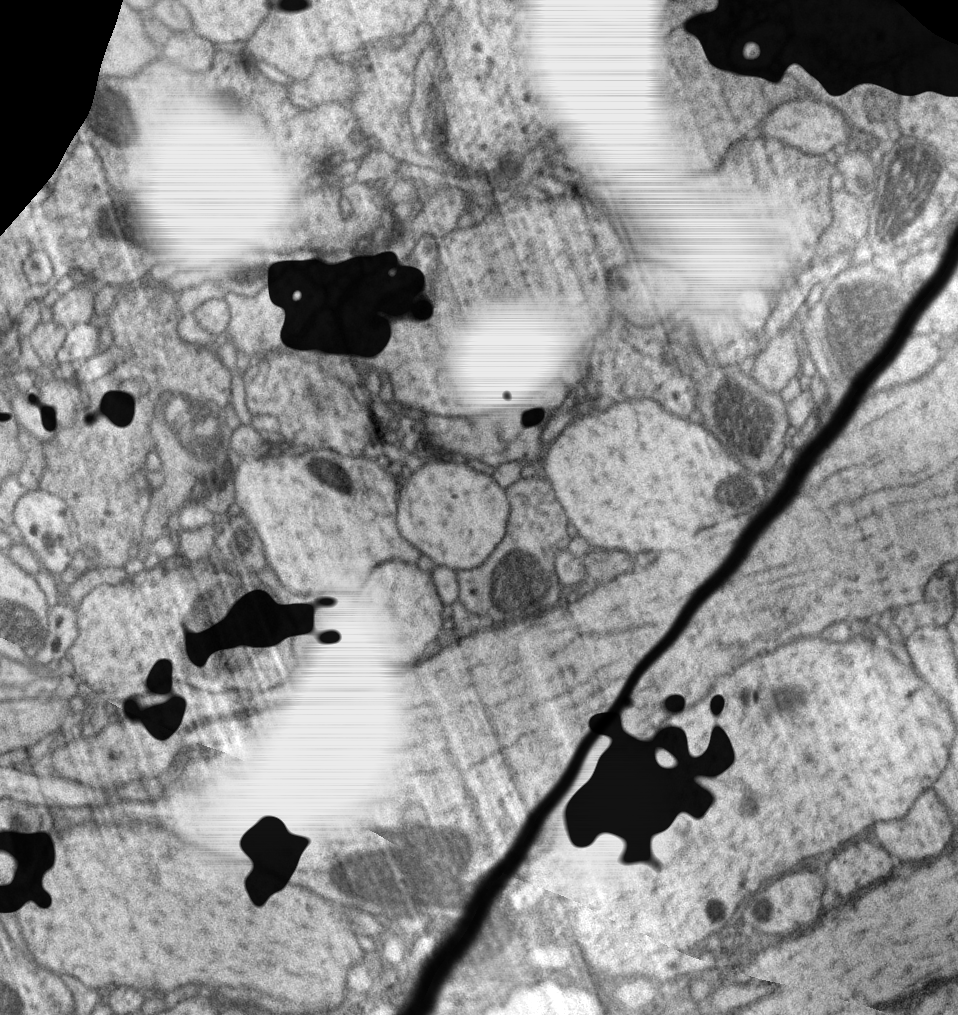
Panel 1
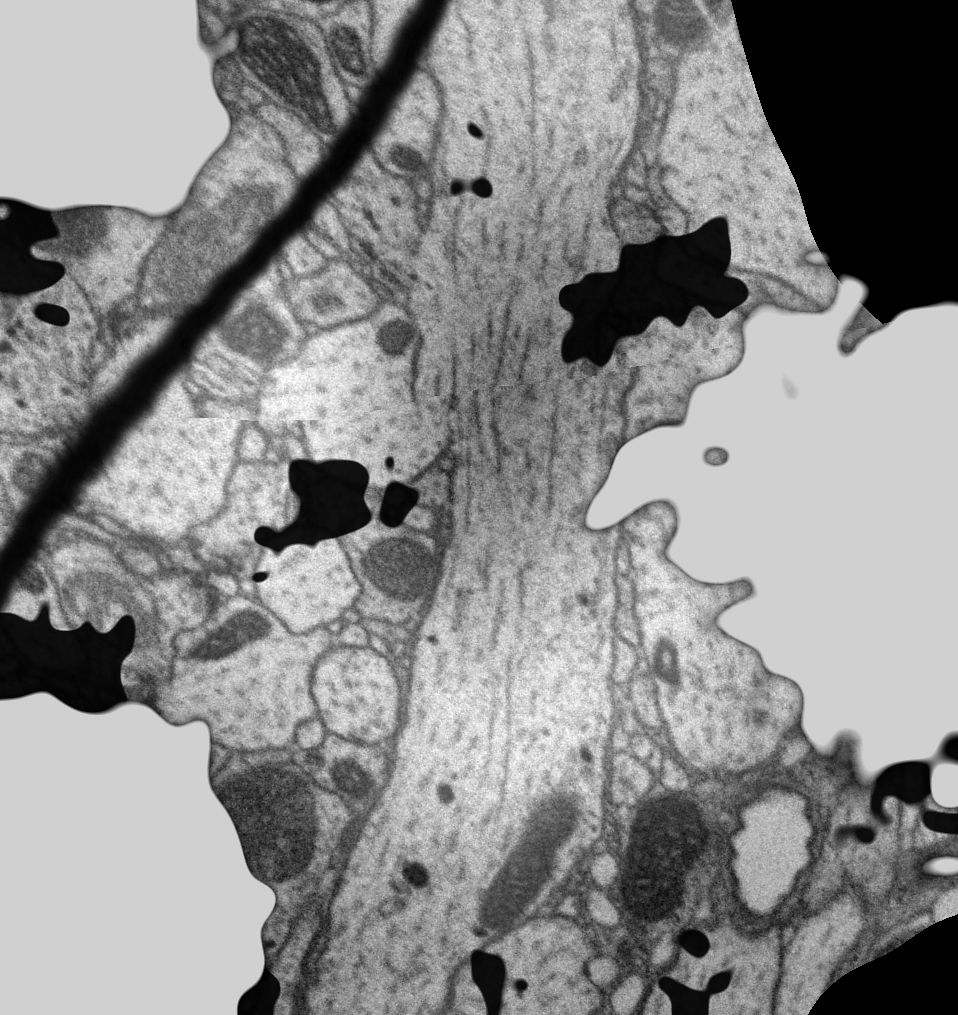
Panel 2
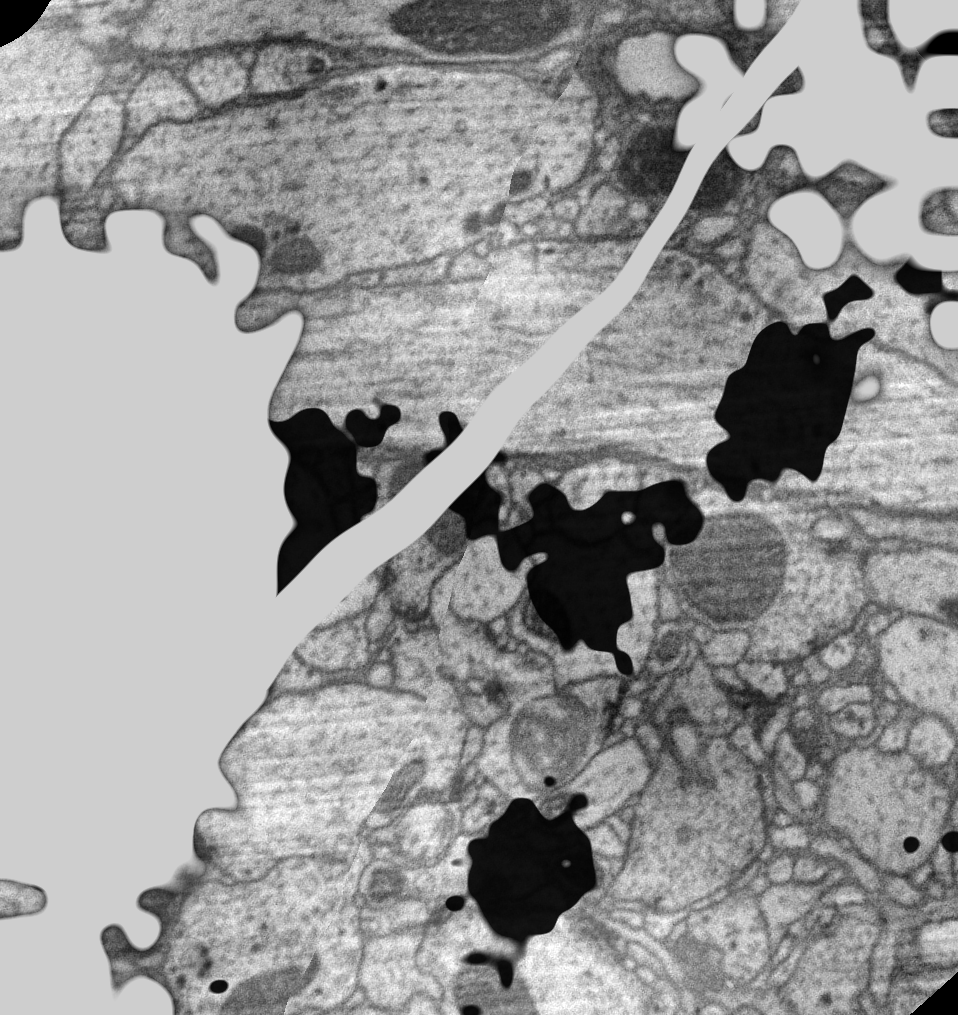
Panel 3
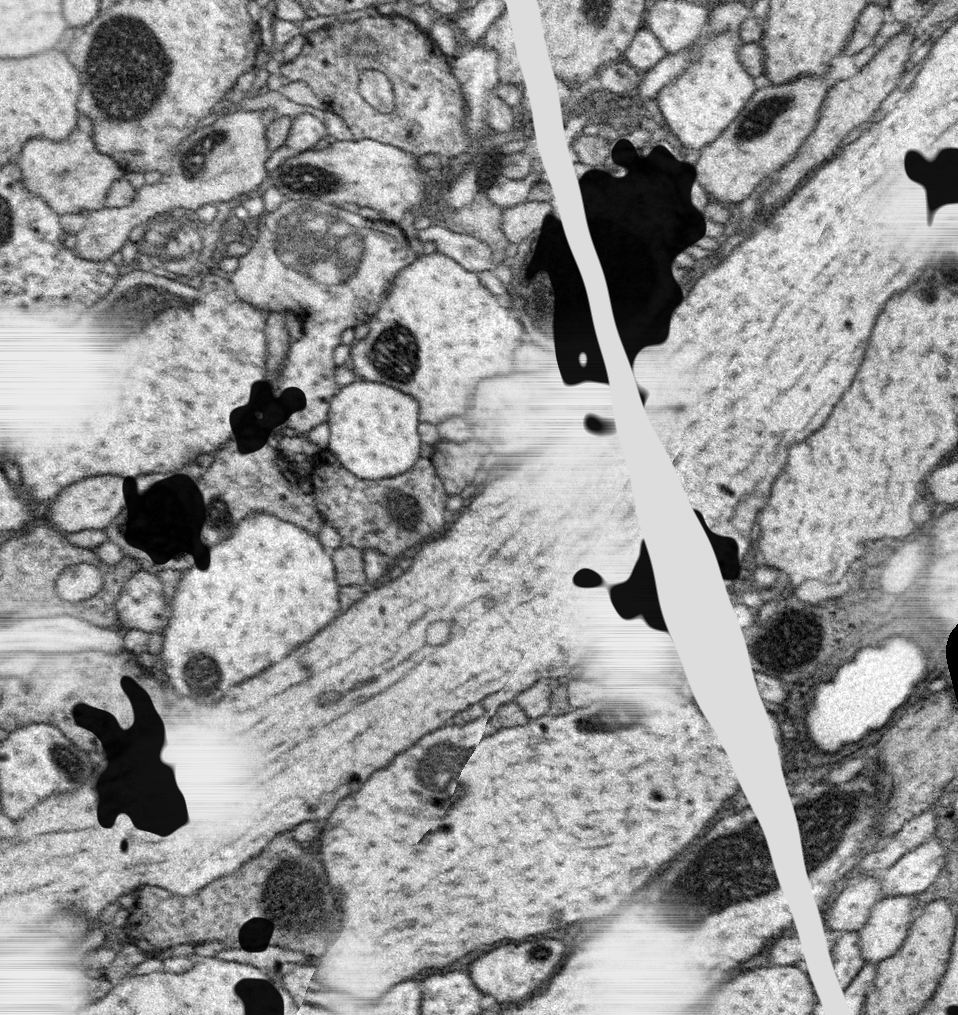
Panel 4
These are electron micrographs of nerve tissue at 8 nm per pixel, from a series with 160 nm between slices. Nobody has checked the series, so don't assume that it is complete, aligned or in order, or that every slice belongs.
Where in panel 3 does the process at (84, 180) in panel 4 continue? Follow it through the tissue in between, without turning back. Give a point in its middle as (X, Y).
(389, 976)

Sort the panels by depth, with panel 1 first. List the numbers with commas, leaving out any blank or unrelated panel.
1, 2, 3, 4

